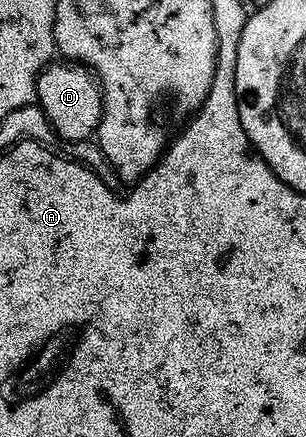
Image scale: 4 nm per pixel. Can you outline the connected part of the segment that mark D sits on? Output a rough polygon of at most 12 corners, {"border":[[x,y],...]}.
{"border":[[66,61],[38,75],[35,98],[51,127],[71,142],[102,119],[93,74]]}

